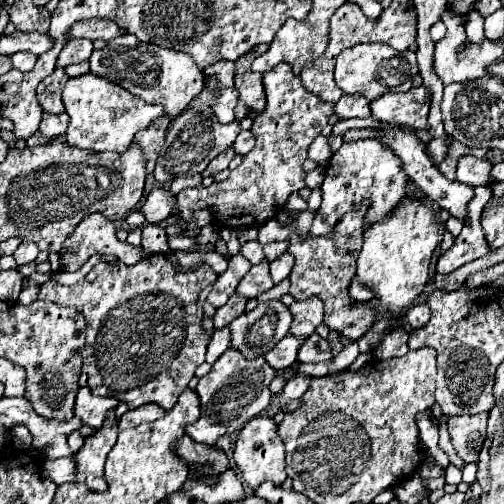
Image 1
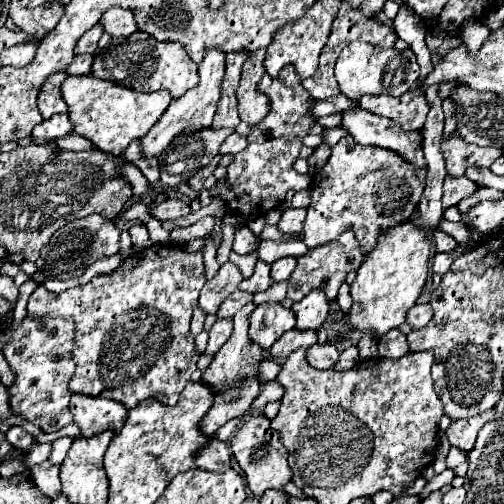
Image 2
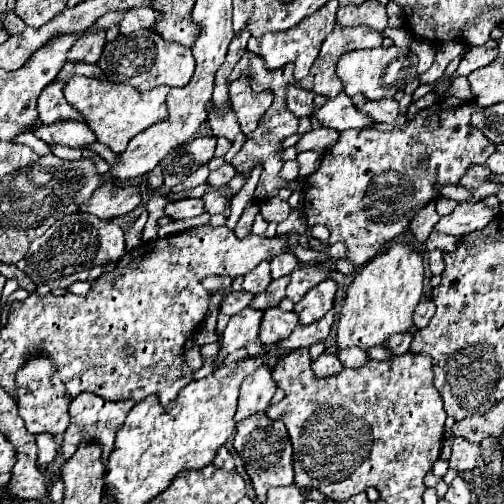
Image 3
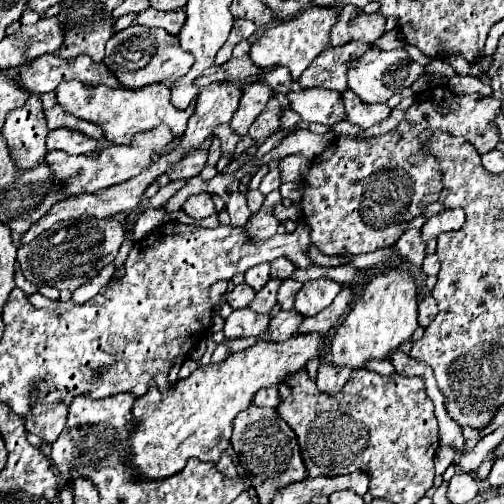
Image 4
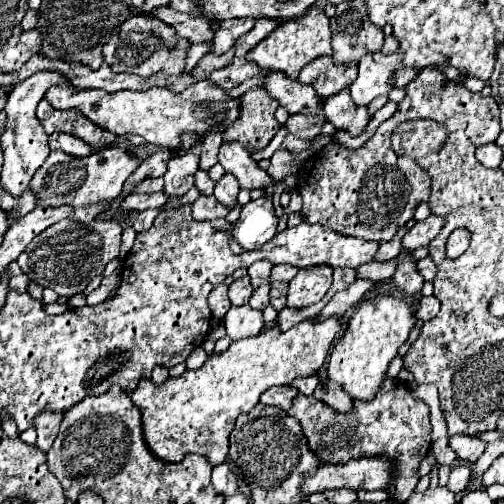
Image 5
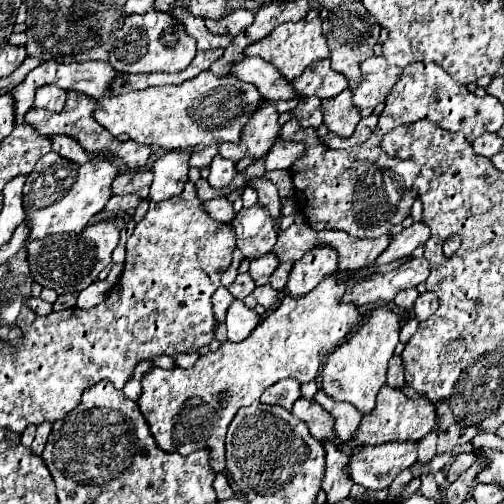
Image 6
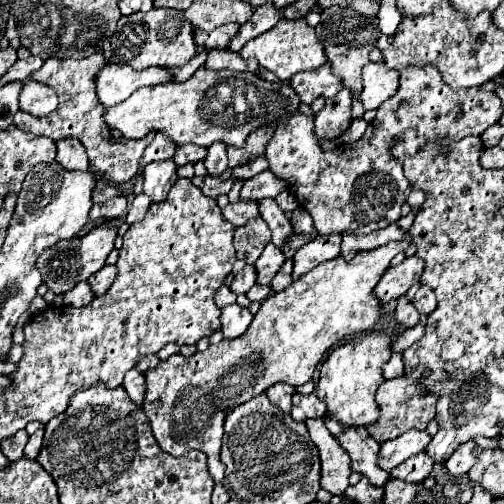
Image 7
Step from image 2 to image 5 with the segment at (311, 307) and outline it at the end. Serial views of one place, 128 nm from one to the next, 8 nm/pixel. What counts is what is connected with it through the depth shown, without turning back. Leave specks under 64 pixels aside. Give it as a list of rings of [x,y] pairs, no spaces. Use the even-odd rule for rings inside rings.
[[[300,268],[288,284],[288,306],[304,308],[318,302],[332,282],[332,268]]]

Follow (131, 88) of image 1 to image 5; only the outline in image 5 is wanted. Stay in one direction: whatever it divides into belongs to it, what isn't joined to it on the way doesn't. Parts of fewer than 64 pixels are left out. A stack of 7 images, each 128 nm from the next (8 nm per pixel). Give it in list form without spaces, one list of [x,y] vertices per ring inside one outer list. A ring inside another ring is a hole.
[[[132,14],[120,26],[120,32],[114,34],[104,46],[104,62],[114,72],[130,72],[138,76],[152,76],[156,72],[182,74],[188,56],[188,44],[188,40],[176,36],[176,30],[162,20],[152,20],[150,14]]]

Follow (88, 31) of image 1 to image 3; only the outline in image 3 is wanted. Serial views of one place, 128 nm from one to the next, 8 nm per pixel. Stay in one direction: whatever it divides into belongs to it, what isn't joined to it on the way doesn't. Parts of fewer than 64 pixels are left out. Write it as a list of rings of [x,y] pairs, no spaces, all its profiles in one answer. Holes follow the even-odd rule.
[[[132,8],[126,12],[126,16],[120,20],[120,32],[122,34],[130,34],[130,32],[136,32],[140,28],[148,28],[148,30],[154,30],[156,26],[156,20],[160,18],[160,12],[156,12],[154,8]]]

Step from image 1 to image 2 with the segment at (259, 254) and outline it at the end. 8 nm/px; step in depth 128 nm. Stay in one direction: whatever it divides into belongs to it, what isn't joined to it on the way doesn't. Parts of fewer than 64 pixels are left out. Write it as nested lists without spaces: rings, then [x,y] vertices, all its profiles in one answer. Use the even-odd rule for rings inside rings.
[[[240,226],[236,230],[236,236],[234,236],[234,246],[232,250],[238,252],[238,254],[248,254],[252,250],[256,250],[256,236],[252,234],[252,230],[248,226]]]

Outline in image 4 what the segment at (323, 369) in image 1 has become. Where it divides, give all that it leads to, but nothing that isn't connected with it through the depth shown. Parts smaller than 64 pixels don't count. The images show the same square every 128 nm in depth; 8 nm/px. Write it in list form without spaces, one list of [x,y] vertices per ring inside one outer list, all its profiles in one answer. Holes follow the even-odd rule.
[[[371,360],[366,365],[366,369],[375,371],[381,375],[390,375],[395,371],[393,365],[388,360]]]

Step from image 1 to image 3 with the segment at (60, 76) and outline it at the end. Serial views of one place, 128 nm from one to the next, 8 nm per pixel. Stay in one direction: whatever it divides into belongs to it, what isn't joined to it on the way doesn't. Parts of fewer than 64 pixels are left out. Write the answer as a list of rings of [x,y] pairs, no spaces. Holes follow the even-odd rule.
[[[52,82],[38,98],[38,114],[42,124],[52,122],[64,122],[64,120],[78,120],[84,122],[84,116],[80,118],[80,112],[76,112],[62,94],[62,82]]]

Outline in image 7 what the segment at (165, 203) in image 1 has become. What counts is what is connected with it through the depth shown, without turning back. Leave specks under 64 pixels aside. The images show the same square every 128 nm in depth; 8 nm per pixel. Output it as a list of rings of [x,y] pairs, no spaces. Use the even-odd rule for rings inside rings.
[[[238,200],[236,204],[228,204],[224,210],[222,210],[222,216],[234,224],[236,228],[240,224],[246,224],[248,220],[254,220],[256,216],[260,216],[258,212],[258,200]]]

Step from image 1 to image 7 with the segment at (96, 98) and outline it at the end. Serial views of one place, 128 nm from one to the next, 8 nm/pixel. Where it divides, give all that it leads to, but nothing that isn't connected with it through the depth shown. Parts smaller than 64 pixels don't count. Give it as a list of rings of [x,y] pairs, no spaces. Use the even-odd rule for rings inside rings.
[[[198,68],[186,82],[170,82],[170,84],[158,84],[136,90],[130,98],[124,102],[108,108],[108,126],[120,130],[126,138],[144,138],[150,130],[166,132],[178,146],[182,144],[198,144],[208,148],[212,142],[224,142],[228,146],[242,148],[246,144],[246,138],[250,132],[262,126],[278,126],[280,122],[300,114],[300,96],[296,96],[294,88],[284,82],[268,82],[260,76],[252,76],[252,72],[232,72],[232,70],[216,70],[208,72],[204,68]],[[26,82],[20,92],[20,110],[32,116],[48,116],[58,106],[58,96],[52,88],[40,82]]]

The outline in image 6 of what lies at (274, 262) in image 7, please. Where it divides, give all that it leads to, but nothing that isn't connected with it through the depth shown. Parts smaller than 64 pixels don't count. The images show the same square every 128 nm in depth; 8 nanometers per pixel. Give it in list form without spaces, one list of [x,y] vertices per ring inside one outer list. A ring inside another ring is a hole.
[[[264,254],[264,256],[260,256],[260,258],[256,258],[256,260],[252,260],[250,262],[250,276],[254,278],[254,282],[256,282],[256,286],[264,286],[264,284],[268,284],[268,278],[270,278],[270,274],[278,268],[278,260],[276,260],[276,254]]]

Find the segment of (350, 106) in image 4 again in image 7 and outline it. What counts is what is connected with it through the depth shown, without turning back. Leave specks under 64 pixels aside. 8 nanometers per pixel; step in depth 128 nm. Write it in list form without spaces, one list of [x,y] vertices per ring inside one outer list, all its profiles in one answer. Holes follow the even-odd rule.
[[[342,88],[336,96],[328,98],[324,108],[314,116],[316,138],[338,138],[352,122],[350,116],[350,104],[352,104],[352,92],[348,88]]]

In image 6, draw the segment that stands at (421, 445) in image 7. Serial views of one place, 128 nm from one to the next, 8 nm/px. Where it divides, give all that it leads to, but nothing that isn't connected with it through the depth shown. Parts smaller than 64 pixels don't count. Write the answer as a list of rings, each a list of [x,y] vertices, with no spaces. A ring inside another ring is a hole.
[[[412,440],[364,448],[360,454],[350,456],[348,474],[364,488],[386,488],[402,470],[416,462],[416,448],[418,444]]]

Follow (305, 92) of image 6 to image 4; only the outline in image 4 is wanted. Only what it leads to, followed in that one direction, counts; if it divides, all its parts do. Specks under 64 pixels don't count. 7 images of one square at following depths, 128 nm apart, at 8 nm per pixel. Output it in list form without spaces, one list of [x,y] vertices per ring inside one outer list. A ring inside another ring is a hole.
[[[350,42],[344,44],[342,48],[326,48],[324,52],[318,54],[318,58],[310,64],[310,68],[300,76],[300,86],[302,88],[328,88],[336,92],[346,90],[346,74],[348,74],[348,64],[352,62],[350,58],[360,58],[370,44],[360,44],[360,42]]]

